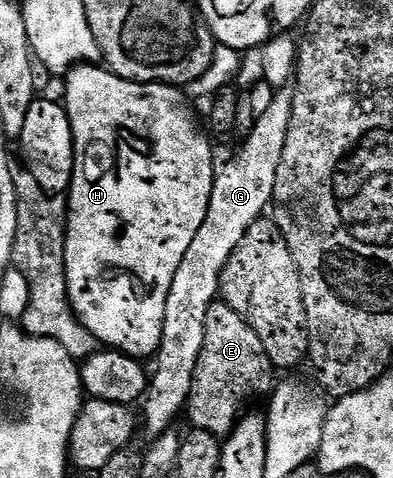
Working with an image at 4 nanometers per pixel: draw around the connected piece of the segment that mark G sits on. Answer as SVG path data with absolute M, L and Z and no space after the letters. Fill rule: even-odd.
M278 91L267 114L256 117L254 128L244 137L245 145L238 150L237 157L222 172L220 169L216 173L207 218L203 218L203 226L199 226L195 242L191 242L187 254L183 254L183 262L179 262L179 270L167 298L163 338L155 353L157 369L152 369L149 387L143 397L143 432L150 438L165 435L186 411L195 370L199 366L199 354L203 350L207 310L218 299L221 275L239 242L243 242L243 234L247 234L247 230L251 230L254 222L262 219L273 204L275 174L279 174L279 162L283 158L292 114L293 92Z

